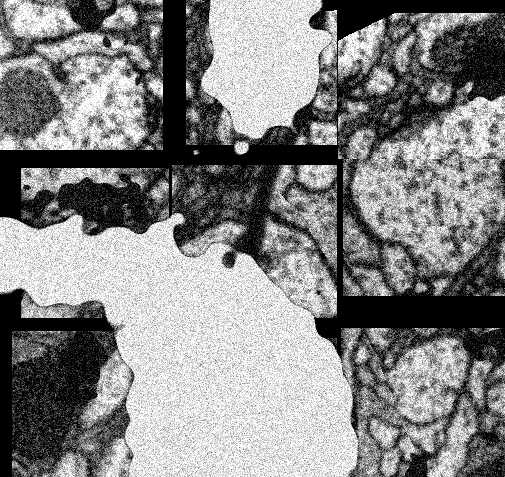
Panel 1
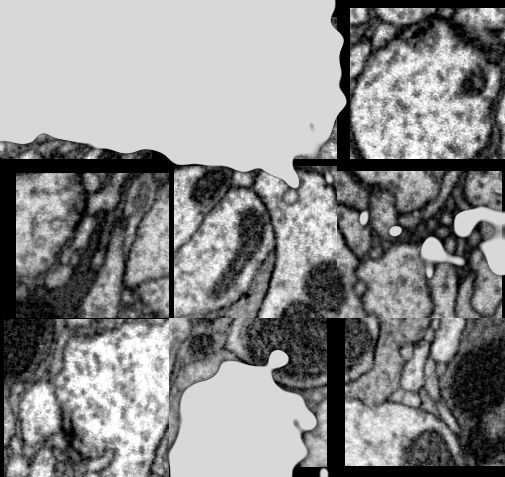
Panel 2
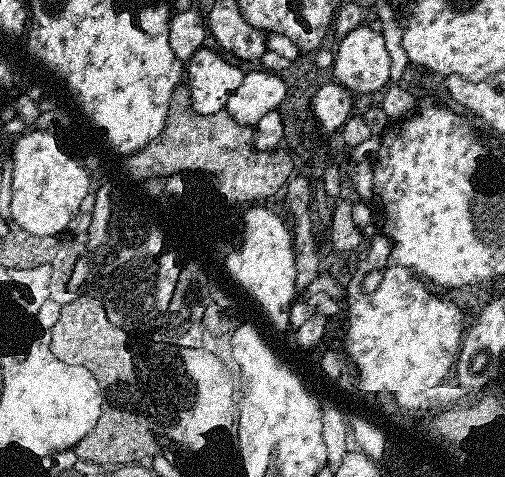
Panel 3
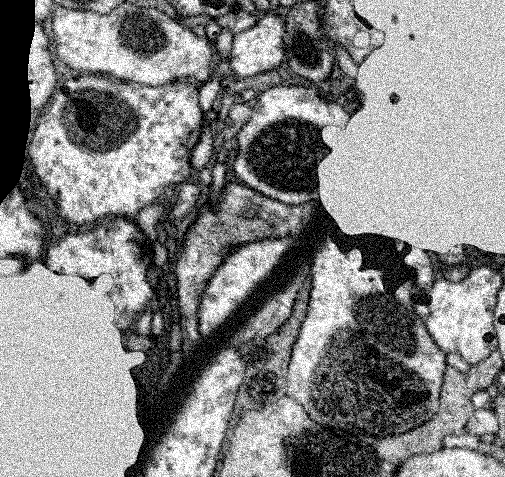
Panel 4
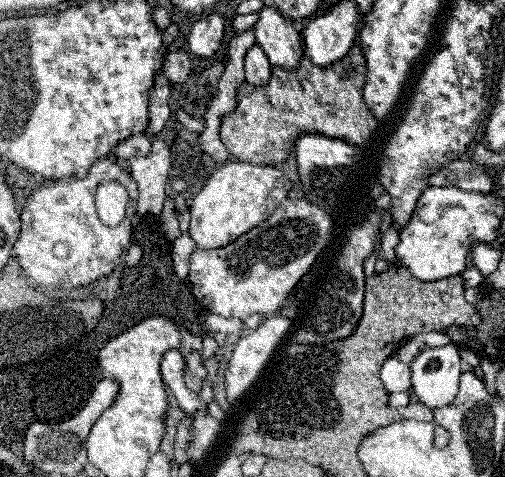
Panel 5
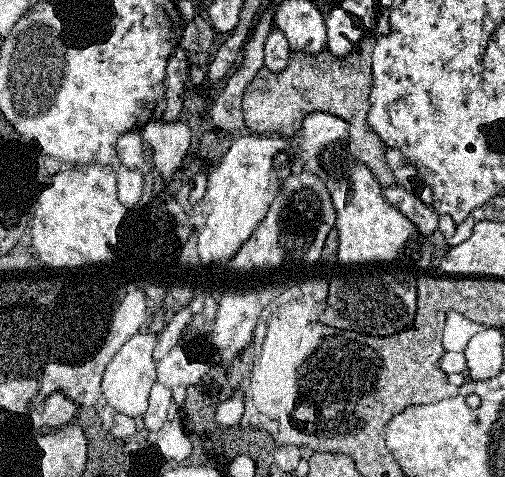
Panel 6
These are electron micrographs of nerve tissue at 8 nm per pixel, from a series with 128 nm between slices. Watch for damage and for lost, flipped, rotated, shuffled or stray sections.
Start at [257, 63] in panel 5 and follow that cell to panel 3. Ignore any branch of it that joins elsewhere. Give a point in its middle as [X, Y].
[268, 132]

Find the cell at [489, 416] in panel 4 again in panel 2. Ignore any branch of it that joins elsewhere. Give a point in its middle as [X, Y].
[411, 379]

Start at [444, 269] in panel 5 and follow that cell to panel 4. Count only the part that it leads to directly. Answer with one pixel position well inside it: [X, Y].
[460, 322]

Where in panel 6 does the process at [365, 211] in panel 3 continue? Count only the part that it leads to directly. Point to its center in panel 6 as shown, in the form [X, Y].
[177, 68]

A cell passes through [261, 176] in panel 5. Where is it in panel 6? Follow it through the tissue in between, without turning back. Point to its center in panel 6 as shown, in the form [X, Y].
[251, 172]

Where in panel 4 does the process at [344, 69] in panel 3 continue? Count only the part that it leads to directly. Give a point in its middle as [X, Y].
[260, 49]

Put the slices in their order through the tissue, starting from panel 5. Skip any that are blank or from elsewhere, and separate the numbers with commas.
5, 6, 3, 1, 2, 4

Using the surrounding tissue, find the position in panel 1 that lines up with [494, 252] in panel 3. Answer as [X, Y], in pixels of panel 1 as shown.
[1, 136]

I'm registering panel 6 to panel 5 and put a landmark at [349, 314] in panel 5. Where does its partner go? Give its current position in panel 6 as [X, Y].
[393, 297]

